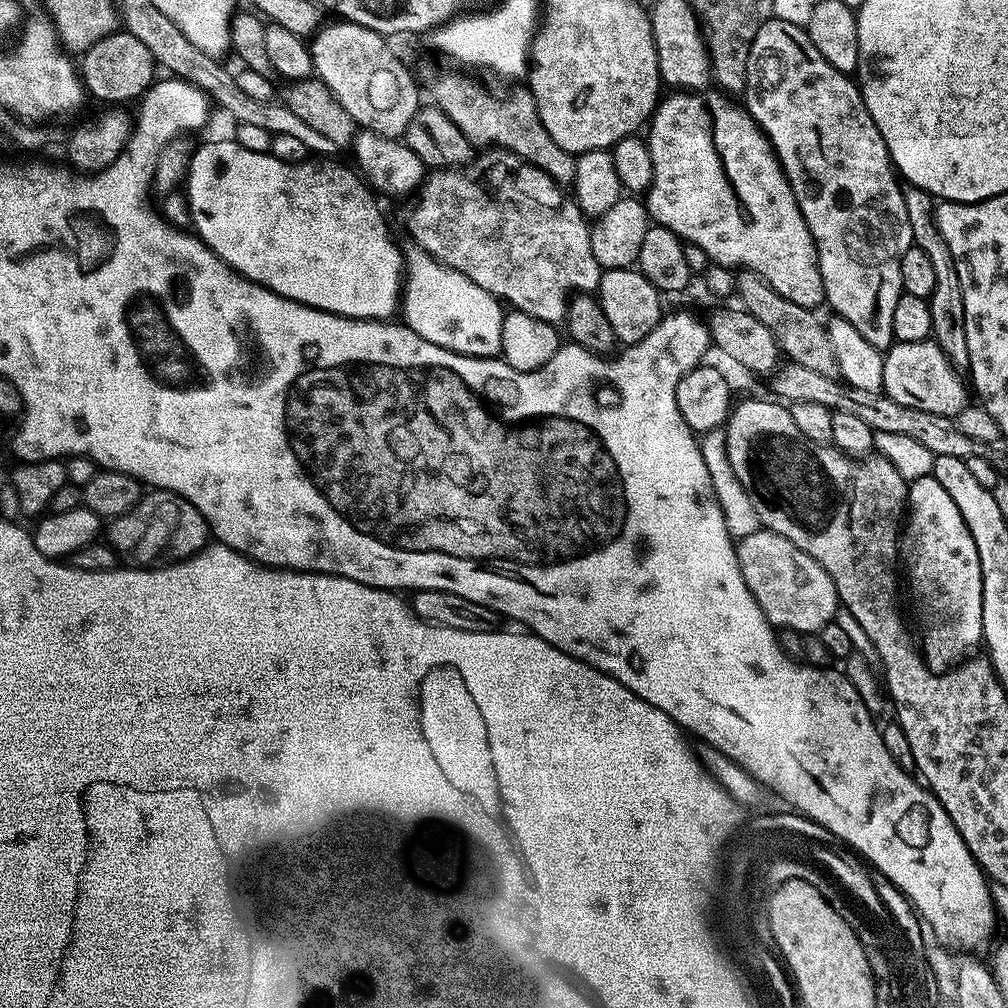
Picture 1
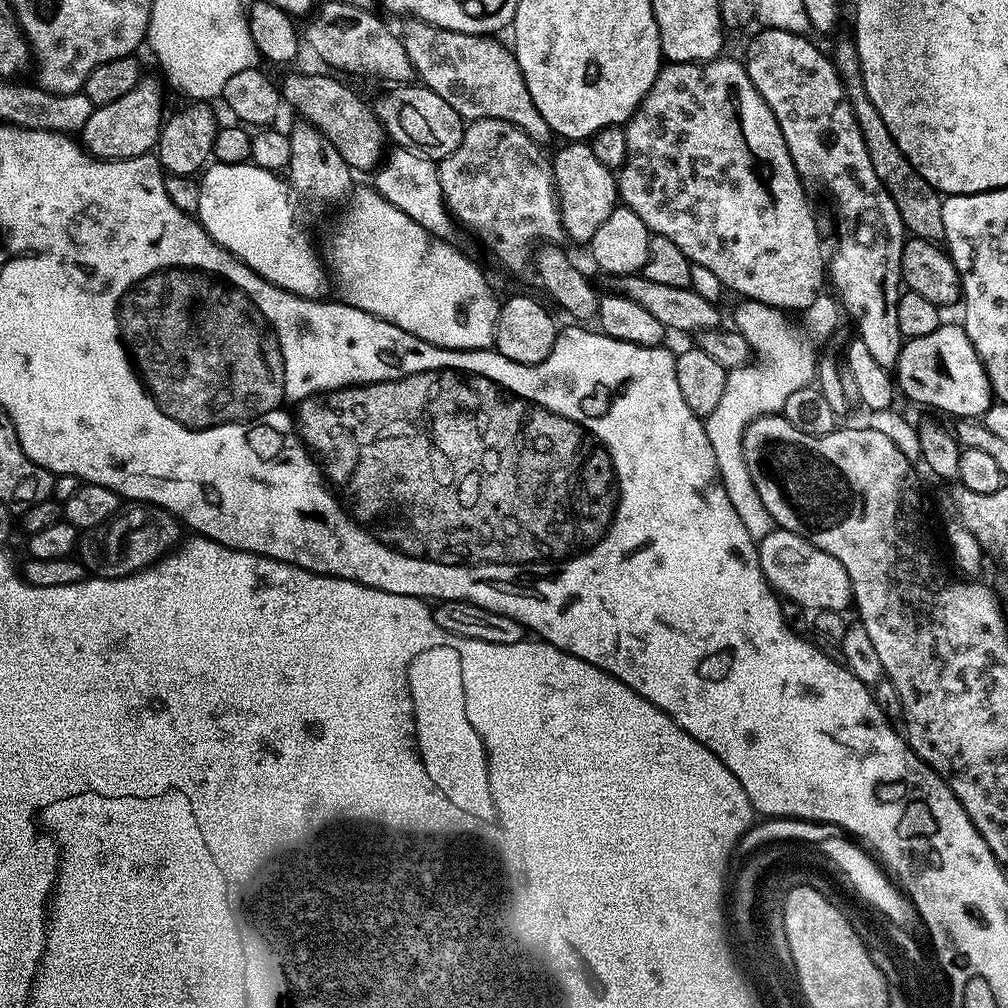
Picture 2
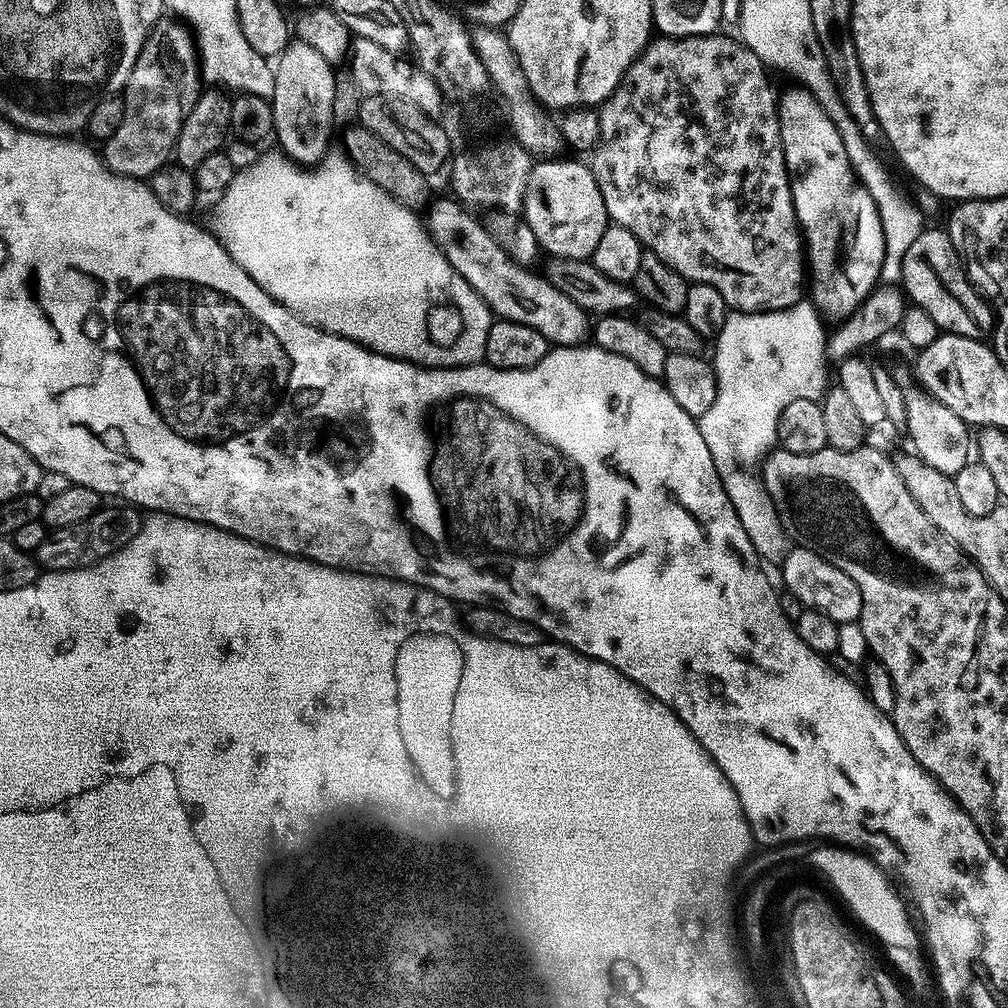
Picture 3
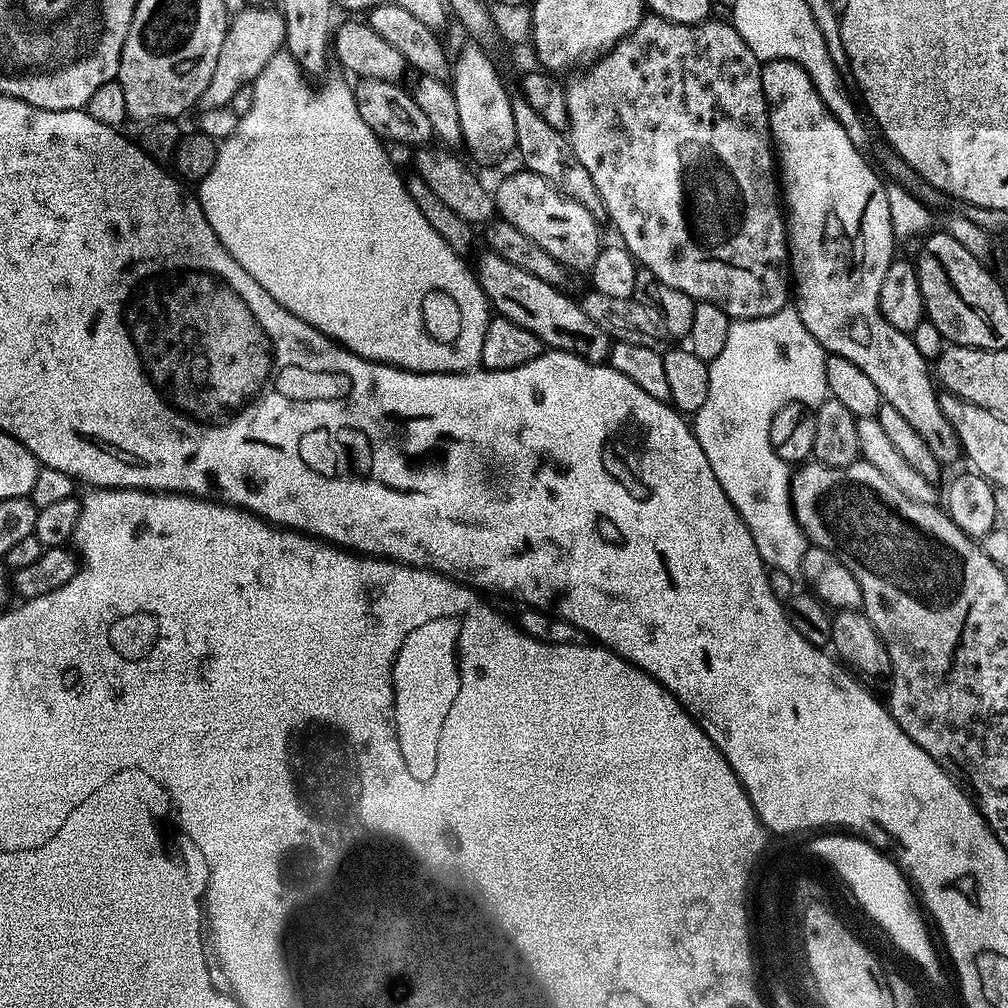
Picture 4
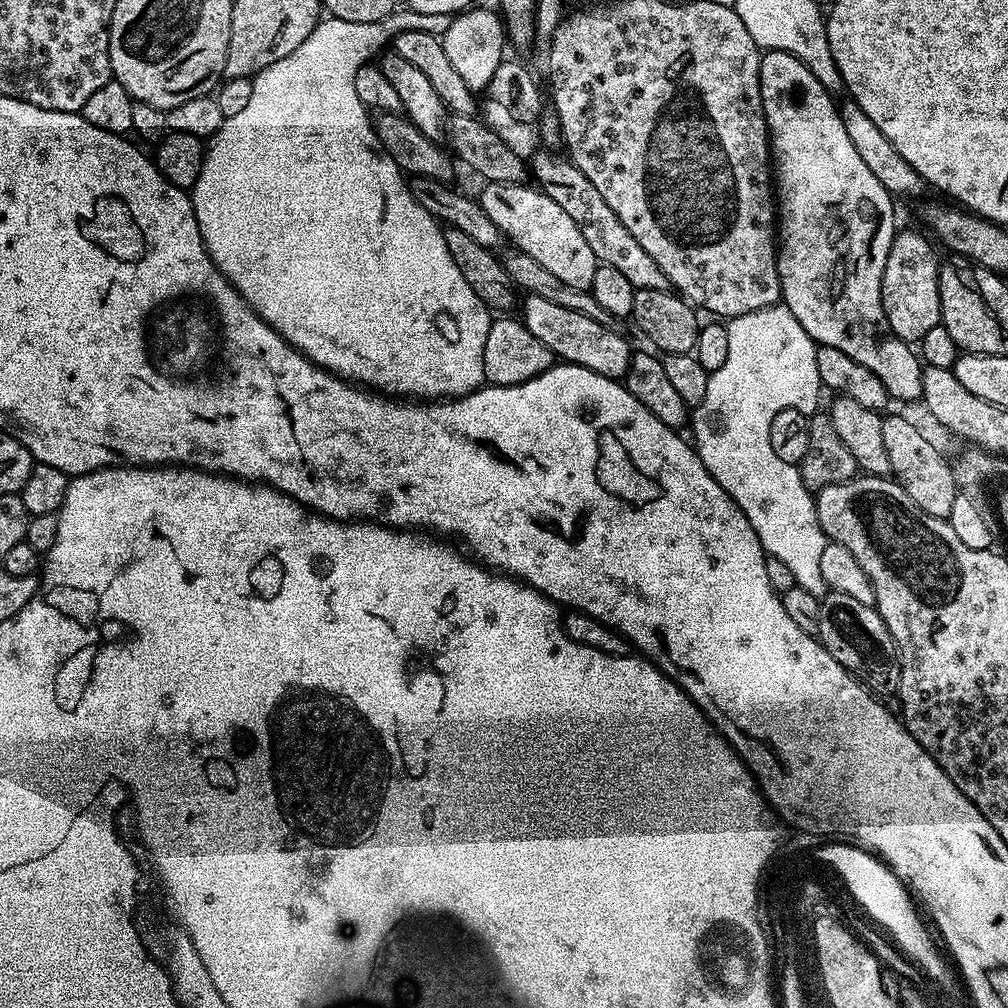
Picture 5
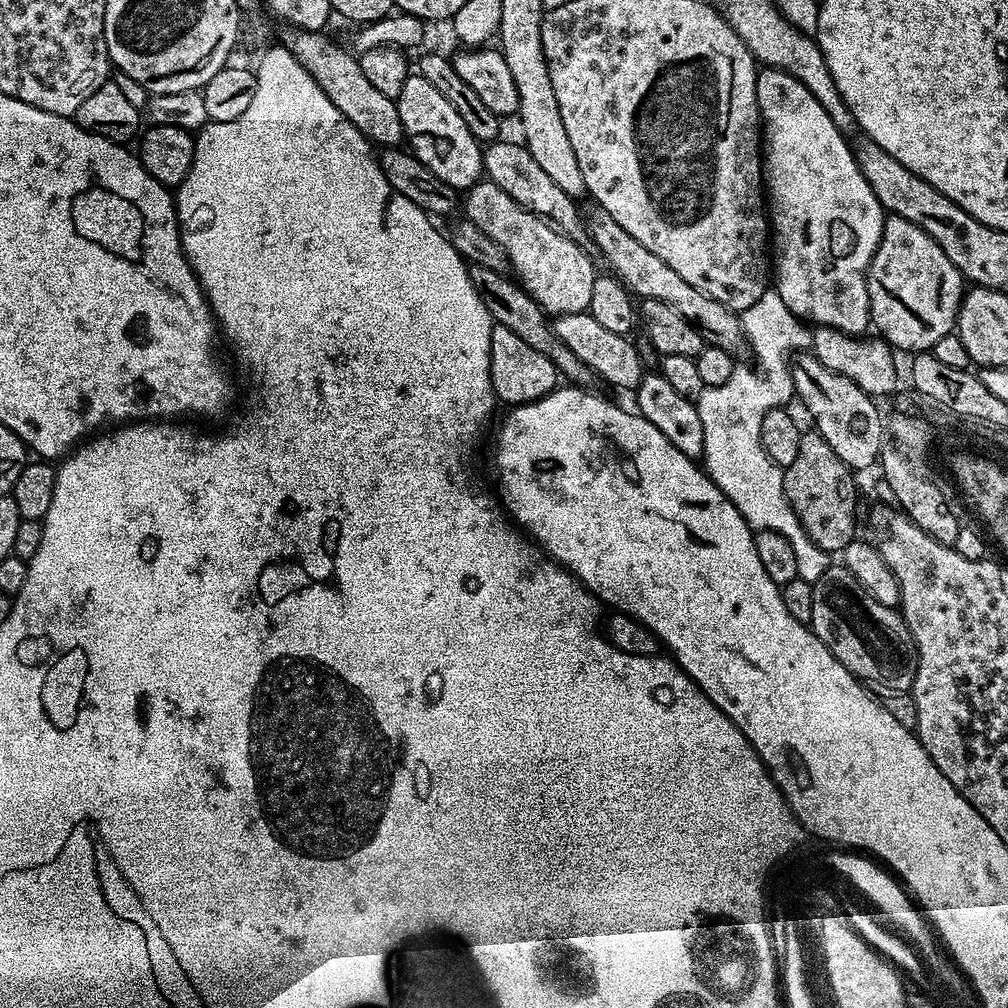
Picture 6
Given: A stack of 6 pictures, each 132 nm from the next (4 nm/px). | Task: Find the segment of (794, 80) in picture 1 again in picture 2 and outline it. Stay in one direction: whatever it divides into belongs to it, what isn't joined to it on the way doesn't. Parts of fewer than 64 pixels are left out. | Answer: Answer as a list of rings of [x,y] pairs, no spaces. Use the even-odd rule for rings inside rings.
[[[777,28],[760,31],[764,32],[758,33],[748,44],[746,67],[750,82],[754,82],[758,94],[762,94],[770,106],[786,138],[786,146],[790,150],[790,158],[797,174],[805,181],[817,180],[832,195],[836,212],[840,215],[836,220],[836,232],[840,235],[840,241],[836,244],[837,252],[830,256],[830,284],[836,287],[834,292],[843,311],[860,319],[858,338],[866,342],[878,366],[895,369],[902,347],[902,337],[898,330],[898,301],[902,295],[900,263],[906,243],[906,229],[898,214],[898,206],[882,186],[878,174],[874,174],[874,162],[870,162],[862,130],[855,121],[851,104],[831,59],[825,53],[823,56],[807,40],[807,35]]]

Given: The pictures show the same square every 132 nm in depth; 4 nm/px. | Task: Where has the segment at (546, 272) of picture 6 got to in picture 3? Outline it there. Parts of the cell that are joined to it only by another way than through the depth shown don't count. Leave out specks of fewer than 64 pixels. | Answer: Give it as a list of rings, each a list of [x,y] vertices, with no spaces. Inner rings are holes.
[[[534,163],[527,167],[516,210],[537,241],[557,248],[555,251],[561,257],[591,261],[606,231],[606,217],[598,190],[587,175],[567,168]]]

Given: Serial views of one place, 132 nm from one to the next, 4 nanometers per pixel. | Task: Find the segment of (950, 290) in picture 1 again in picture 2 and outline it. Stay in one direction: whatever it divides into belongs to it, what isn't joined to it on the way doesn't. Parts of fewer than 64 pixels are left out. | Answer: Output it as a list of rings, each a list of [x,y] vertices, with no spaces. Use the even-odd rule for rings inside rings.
[[[851,37],[838,39],[832,52],[830,51],[830,59],[832,65],[835,66],[839,81],[843,84],[855,121],[858,122],[858,126],[862,130],[862,138],[866,142],[870,162],[874,162],[874,174],[878,174],[884,189],[894,198],[905,229],[913,237],[921,240],[943,241],[941,193],[929,186],[912,169],[910,162],[902,154],[902,150],[898,148],[898,142],[894,142],[890,130],[886,130],[886,122],[882,122],[882,114],[878,114],[874,102],[866,94],[865,79],[862,78],[861,59],[858,58],[855,41]]]

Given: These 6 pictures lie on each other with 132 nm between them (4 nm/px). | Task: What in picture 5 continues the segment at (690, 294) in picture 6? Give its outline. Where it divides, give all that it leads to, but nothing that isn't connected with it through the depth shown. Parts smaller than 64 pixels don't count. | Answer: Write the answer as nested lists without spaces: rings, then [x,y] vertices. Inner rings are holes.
[[[537,150],[530,159],[530,176],[536,179],[533,180],[535,187],[544,192],[546,198],[558,202],[558,206],[562,206],[562,210],[570,214],[574,226],[582,230],[582,238],[586,238],[586,243],[590,245],[590,250],[594,250],[600,264],[614,266],[614,270],[619,270],[635,288],[669,290],[668,279],[666,274],[662,274],[658,262],[654,262],[654,258],[650,258],[650,254],[646,254],[646,250],[638,246],[630,230],[626,230],[614,210],[610,210],[606,198],[602,198],[602,194],[594,190],[594,182],[590,182],[590,178],[586,178],[586,174],[582,174],[576,164],[567,158],[559,160],[548,152]]]

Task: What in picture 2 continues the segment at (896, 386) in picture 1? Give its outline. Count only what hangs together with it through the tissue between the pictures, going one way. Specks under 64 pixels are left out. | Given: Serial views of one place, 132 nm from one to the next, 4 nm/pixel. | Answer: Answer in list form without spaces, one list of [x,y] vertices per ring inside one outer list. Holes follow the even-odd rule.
[[[941,323],[934,334],[908,340],[900,349],[894,369],[898,388],[916,404],[929,404],[940,412],[949,412],[953,418],[980,418],[992,407],[992,384],[978,358],[970,338],[959,323]]]

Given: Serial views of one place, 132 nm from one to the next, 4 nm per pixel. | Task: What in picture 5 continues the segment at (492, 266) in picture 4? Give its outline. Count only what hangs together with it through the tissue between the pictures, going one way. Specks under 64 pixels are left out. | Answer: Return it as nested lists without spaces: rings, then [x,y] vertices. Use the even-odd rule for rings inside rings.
[[[525,295],[522,300],[522,308],[523,304],[524,316],[522,315],[522,322],[530,330],[530,334],[534,334],[534,338],[538,338],[538,342],[542,342],[550,349],[553,357],[569,364],[576,364],[583,371],[602,374],[611,380],[623,381],[624,376],[628,373],[634,348],[633,345],[628,345],[626,337],[619,336],[615,332],[615,327],[594,322],[594,318],[586,318],[586,314],[566,310],[566,306],[554,306],[554,302],[546,302],[546,298]]]

